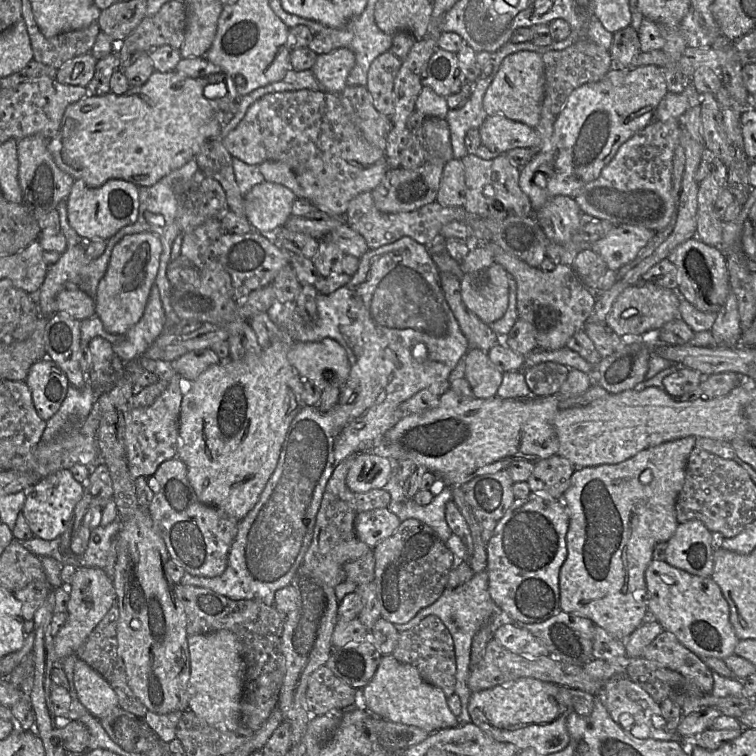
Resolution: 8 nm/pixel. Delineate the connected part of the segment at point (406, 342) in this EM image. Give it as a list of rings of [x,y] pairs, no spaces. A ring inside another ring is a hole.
[[[402,237],[399,240],[381,246],[376,249],[369,249],[361,258],[359,258],[359,267],[357,272],[351,276],[351,280],[343,287],[337,289],[331,294],[318,294],[316,298],[318,318],[314,324],[309,324],[300,316],[296,302],[288,301],[281,303],[275,300],[274,304],[266,312],[270,319],[281,329],[287,332],[296,342],[317,342],[324,338],[336,340],[346,351],[350,363],[350,373],[346,383],[340,388],[338,403],[328,412],[321,412],[316,406],[304,405],[293,418],[283,442],[277,466],[269,478],[264,490],[262,491],[254,508],[238,523],[238,532],[231,545],[227,567],[223,574],[217,577],[200,577],[194,576],[187,572],[184,573],[181,583],[198,587],[209,588],[212,591],[226,596],[232,600],[257,599],[268,606],[274,605],[275,592],[281,588],[290,585],[290,582],[298,568],[303,564],[304,556],[311,544],[314,528],[316,524],[317,513],[321,500],[334,469],[337,465],[352,454],[362,452],[381,452],[384,436],[401,418],[405,415],[400,410],[400,405],[407,399],[414,396],[423,389],[428,389],[436,395],[441,395],[447,389],[450,389],[448,378],[458,362],[465,357],[470,350],[466,337],[460,330],[440,286],[440,271],[435,262],[428,254],[426,247],[410,237]],[[417,343],[423,343],[427,349],[427,356],[424,360],[414,358],[412,354],[413,346]]]

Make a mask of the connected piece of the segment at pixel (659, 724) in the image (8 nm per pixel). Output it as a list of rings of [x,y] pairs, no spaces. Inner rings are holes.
[[[617,675],[605,682],[599,694],[595,697],[605,706],[615,723],[629,731],[636,738],[676,742],[682,740],[677,731],[667,729],[660,705],[626,675]]]

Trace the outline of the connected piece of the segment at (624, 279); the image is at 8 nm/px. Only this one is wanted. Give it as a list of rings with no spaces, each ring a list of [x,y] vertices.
[[[681,126],[681,135],[673,158],[672,196],[674,200],[674,211],[672,218],[665,229],[655,233],[646,246],[639,251],[633,261],[616,271],[616,282],[609,290],[595,293],[595,305],[587,322],[605,324],[607,314],[611,310],[613,302],[625,288],[636,285],[641,276],[652,266],[661,260],[667,259],[669,254],[686,240],[696,237],[697,194],[699,183],[695,180],[695,174],[705,157],[706,147],[704,143],[699,143],[694,140]]]

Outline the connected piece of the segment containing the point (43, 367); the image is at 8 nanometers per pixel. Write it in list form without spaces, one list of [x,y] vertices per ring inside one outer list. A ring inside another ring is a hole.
[[[49,358],[33,364],[26,384],[31,391],[35,409],[44,421],[57,412],[70,385],[65,372]]]

